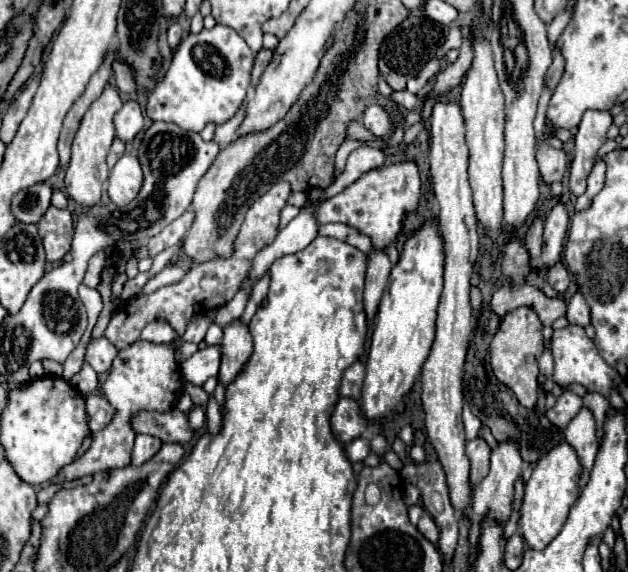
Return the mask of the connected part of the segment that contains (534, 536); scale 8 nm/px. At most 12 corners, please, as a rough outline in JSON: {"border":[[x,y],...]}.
{"border":[[562,442],[524,486],[520,528],[542,550],[580,494],[578,452]]}

